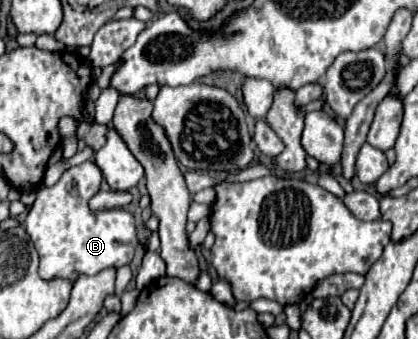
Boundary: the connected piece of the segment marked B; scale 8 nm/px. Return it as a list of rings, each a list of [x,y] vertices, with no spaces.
[[[93,161],[71,167],[53,187],[37,191],[37,199],[27,213],[25,229],[39,253],[41,279],[69,279],[79,275],[95,275],[109,267],[129,265],[139,245],[135,219],[131,215],[93,215],[89,199],[101,185],[101,169]]]

